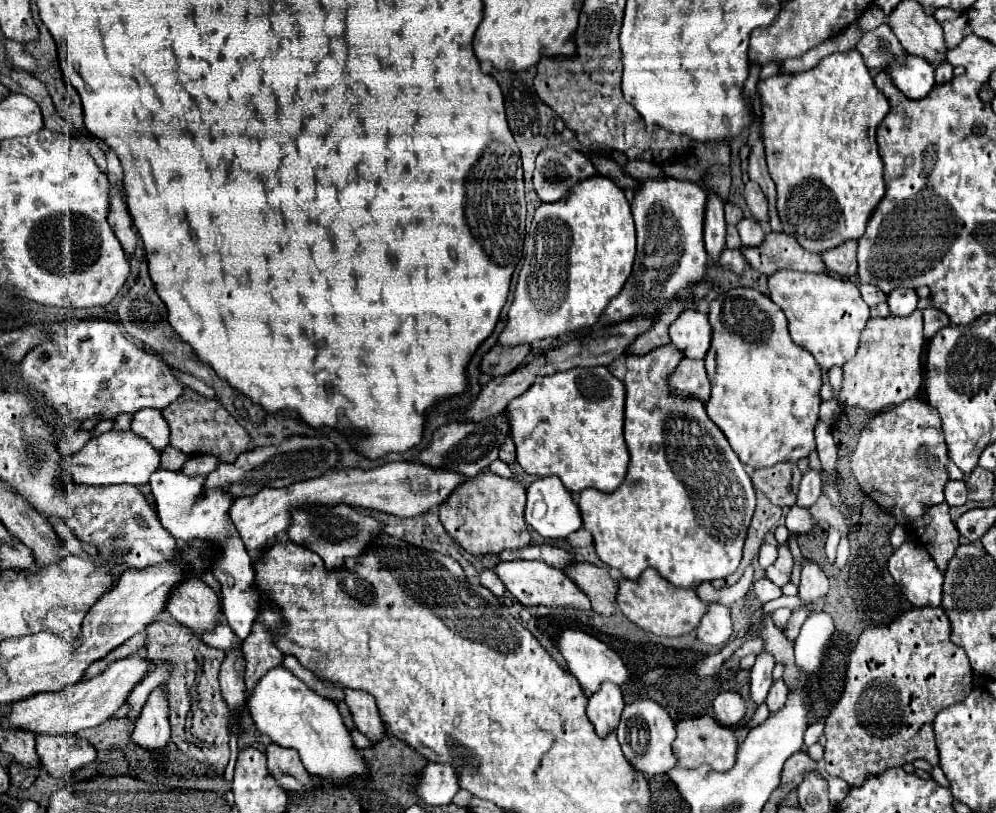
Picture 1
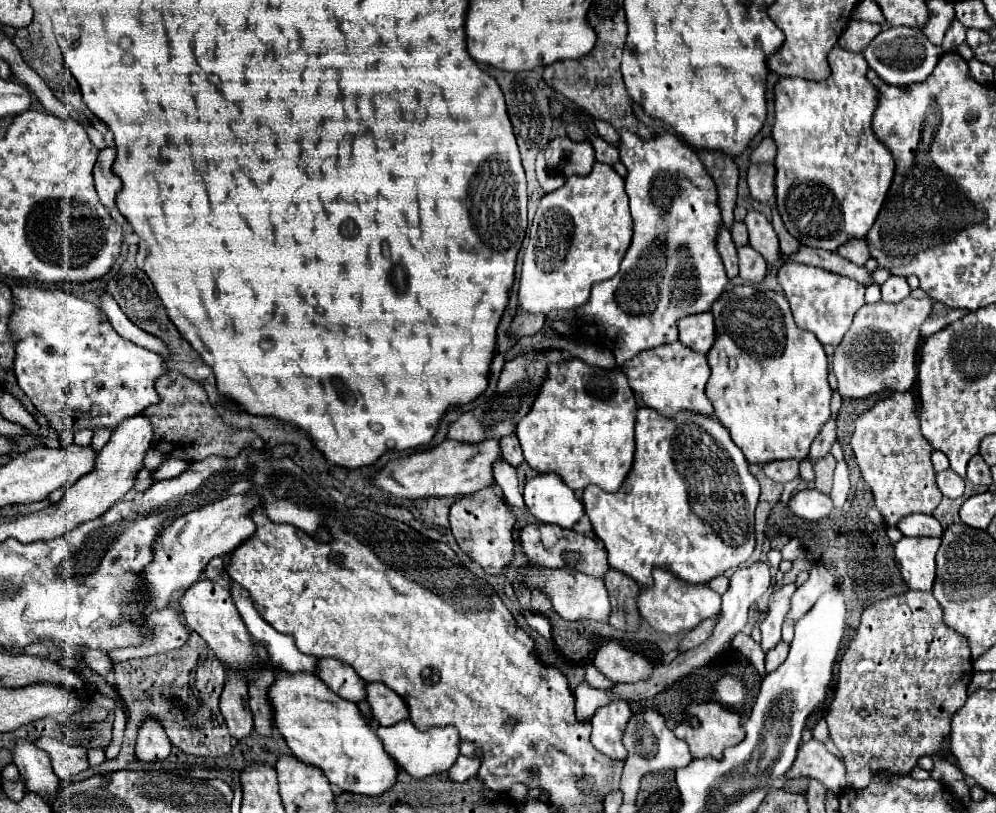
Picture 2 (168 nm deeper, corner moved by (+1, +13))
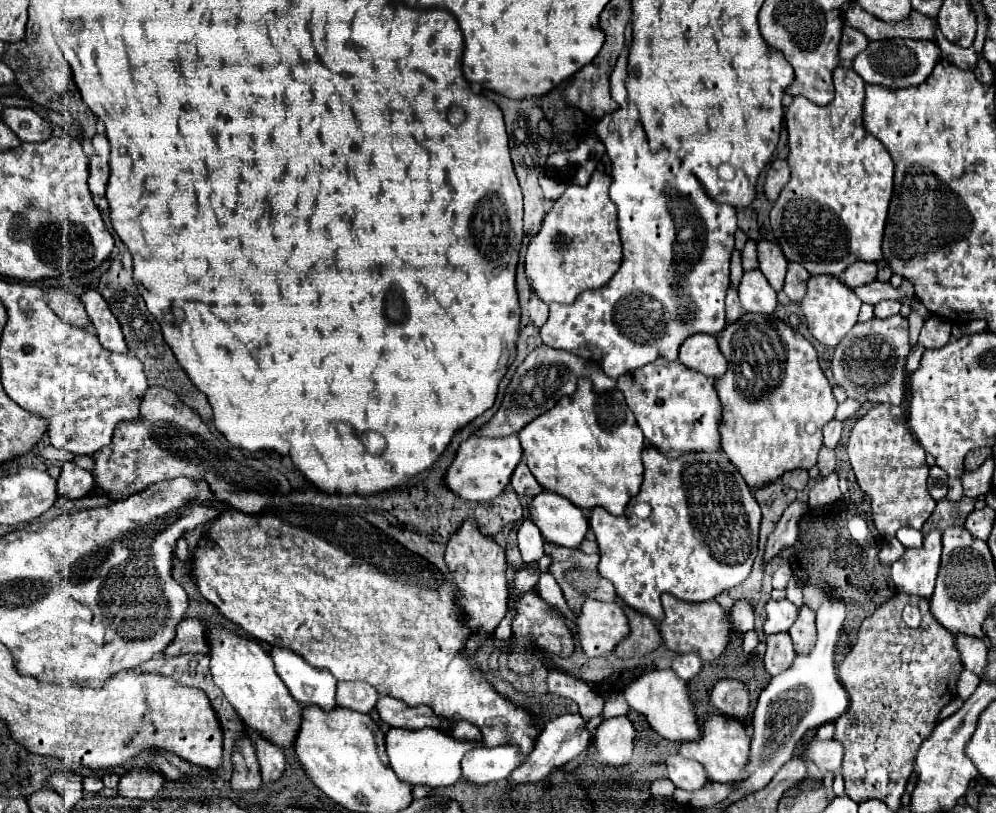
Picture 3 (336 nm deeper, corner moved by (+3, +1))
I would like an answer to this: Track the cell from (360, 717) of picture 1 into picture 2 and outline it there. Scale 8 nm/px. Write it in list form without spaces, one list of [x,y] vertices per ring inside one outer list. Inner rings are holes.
[[[368,683],[368,703],[372,707],[374,719],[384,727],[408,719],[408,705],[384,683]]]

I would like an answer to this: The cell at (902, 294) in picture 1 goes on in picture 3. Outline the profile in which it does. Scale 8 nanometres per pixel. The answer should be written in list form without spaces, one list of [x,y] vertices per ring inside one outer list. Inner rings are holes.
[[[886,299],[886,301],[878,303],[878,305],[874,305],[874,315],[880,317],[880,319],[892,317],[892,315],[898,315],[898,313],[900,313],[900,303],[898,303],[898,301]]]

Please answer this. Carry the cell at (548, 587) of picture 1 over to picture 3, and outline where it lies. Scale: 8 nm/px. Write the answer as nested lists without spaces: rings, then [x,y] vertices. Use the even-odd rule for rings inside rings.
[[[586,599],[574,619],[576,639],[588,657],[612,651],[622,637],[628,635],[628,619],[622,609],[612,603]]]

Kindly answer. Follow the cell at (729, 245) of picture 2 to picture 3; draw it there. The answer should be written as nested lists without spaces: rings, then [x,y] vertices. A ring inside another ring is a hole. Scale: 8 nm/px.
[[[730,285],[730,287],[728,287],[728,293],[726,293],[726,317],[728,317],[728,321],[732,323],[732,321],[736,321],[742,313],[744,313],[744,309],[742,309],[742,305],[740,305],[740,301],[738,301],[738,291],[734,289],[734,285]]]

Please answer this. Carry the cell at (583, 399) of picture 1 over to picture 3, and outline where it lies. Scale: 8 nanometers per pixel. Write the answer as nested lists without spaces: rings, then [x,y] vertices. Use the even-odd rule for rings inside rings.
[[[578,379],[578,387],[574,395],[562,397],[556,407],[528,423],[520,433],[520,443],[524,451],[526,465],[530,467],[536,481],[552,493],[558,493],[566,499],[570,499],[580,509],[592,509],[596,505],[604,507],[612,515],[622,515],[628,501],[638,493],[642,485],[642,447],[644,447],[644,435],[638,429],[638,423],[628,409],[622,391],[602,391],[596,393],[592,387],[592,381]]]

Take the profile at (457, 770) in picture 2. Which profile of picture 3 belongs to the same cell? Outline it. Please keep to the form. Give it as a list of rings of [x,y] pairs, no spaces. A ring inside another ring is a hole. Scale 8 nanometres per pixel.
[[[474,747],[462,759],[462,781],[474,785],[500,781],[506,779],[522,761],[524,755],[518,747]]]

